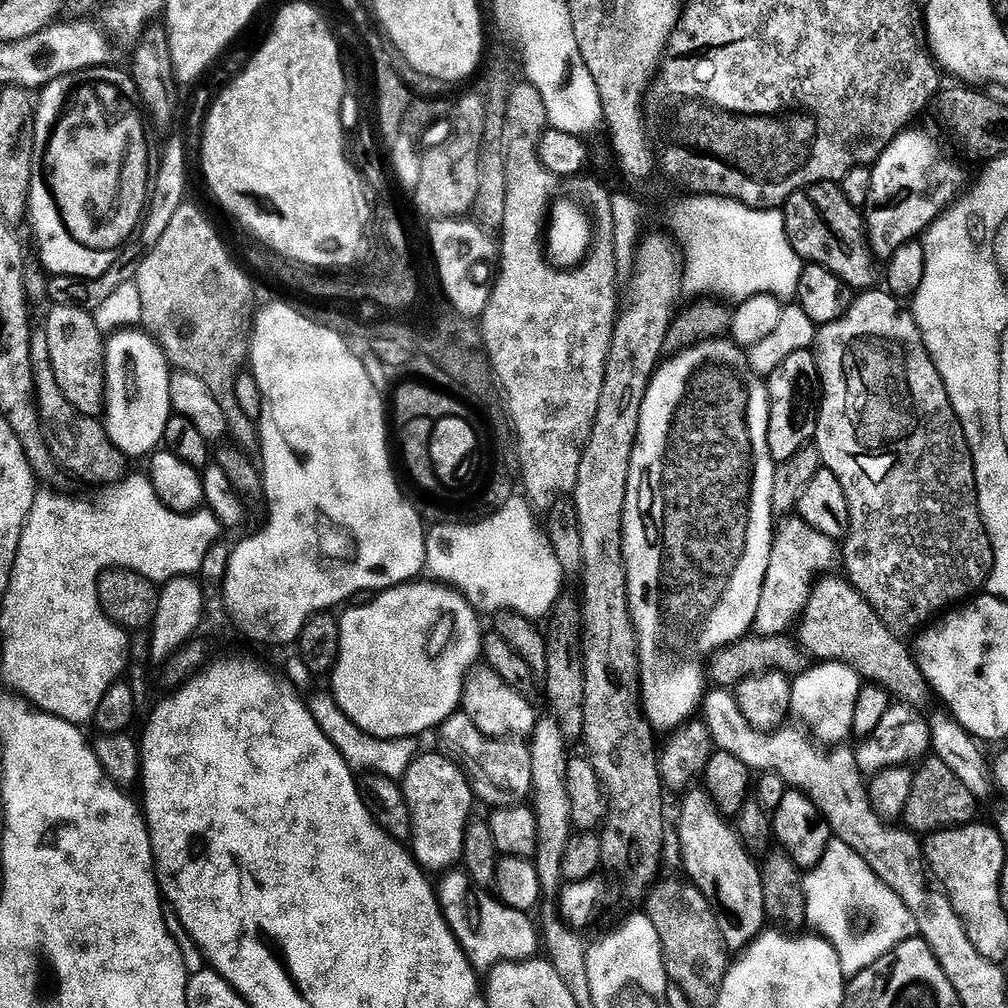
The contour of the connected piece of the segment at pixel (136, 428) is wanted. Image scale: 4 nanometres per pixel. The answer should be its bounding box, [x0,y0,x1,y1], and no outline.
[102,330,173,458]

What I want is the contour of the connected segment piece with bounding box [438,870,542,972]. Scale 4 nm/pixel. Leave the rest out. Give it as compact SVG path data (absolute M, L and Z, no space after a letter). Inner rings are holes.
M451 871L441 880L443 882L438 886L440 908L444 911L448 928L455 934L472 968L478 972L488 972L500 963L531 960L541 951L542 936L538 924L536 928L527 911L518 911L505 905L502 900L478 886L465 871Z

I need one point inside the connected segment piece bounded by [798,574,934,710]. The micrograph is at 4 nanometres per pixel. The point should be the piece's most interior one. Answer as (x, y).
(838, 625)

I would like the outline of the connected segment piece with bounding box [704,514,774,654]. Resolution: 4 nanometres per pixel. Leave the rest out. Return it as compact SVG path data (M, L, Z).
M758 514L756 516L758 524L744 526L744 539L742 540L742 554L736 560L736 566L732 570L732 586L726 590L728 594L724 596L724 602L718 606L716 614L710 620L708 632L704 636L704 648L711 650L713 654L720 651L728 644L734 644L738 640L743 640L749 635L752 628L752 619L756 617L756 603L760 597L760 586L764 583L765 568L768 565L768 554L772 549L772 538L774 526L766 526L766 516Z

